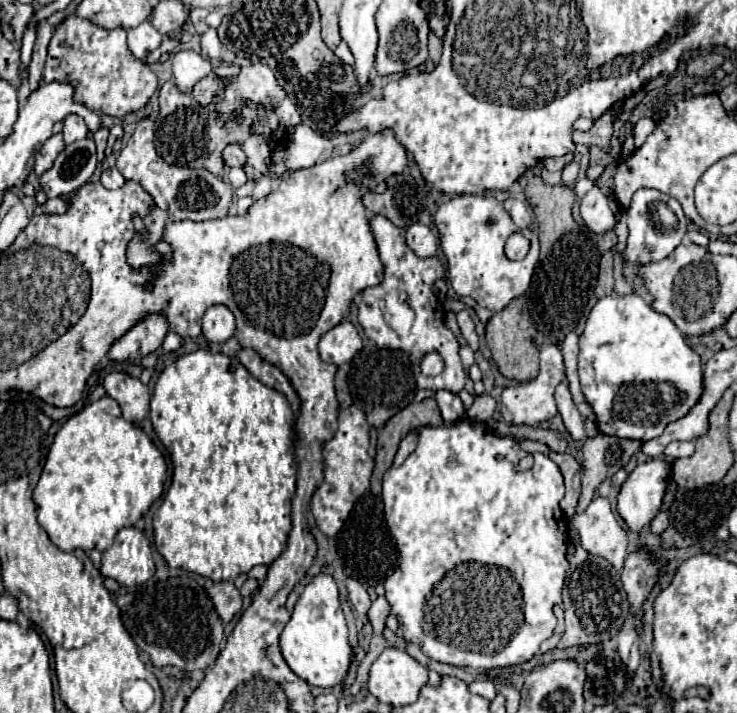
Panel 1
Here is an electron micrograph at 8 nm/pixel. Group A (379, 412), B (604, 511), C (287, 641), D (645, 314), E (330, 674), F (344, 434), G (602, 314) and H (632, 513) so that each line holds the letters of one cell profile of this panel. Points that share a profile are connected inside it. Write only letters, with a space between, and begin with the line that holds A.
A
B
C E
D G
F
H

